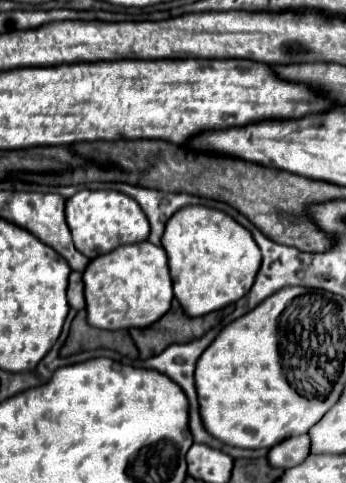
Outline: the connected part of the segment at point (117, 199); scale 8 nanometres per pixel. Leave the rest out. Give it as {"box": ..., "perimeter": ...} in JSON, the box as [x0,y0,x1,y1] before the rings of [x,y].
{"box":[65,190,149,260],"perimeter":[[[81,190],[71,196],[65,204],[65,218],[67,226],[73,236],[73,244],[83,256],[89,260],[107,254],[123,244],[137,244],[147,240],[149,236],[149,222],[141,212],[139,204],[121,192],[115,190]]]}

